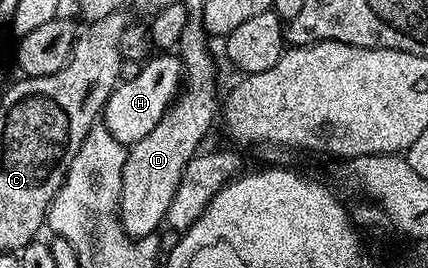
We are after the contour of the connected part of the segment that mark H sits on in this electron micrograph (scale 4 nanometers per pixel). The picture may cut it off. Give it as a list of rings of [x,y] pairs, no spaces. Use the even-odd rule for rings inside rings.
[[[161,51],[150,56],[138,68],[134,77],[124,78],[113,89],[113,94],[107,99],[103,110],[103,124],[119,143],[131,146],[139,143],[143,135],[147,135],[163,119],[163,115],[173,104],[183,85],[183,70],[181,58],[176,52]]]

